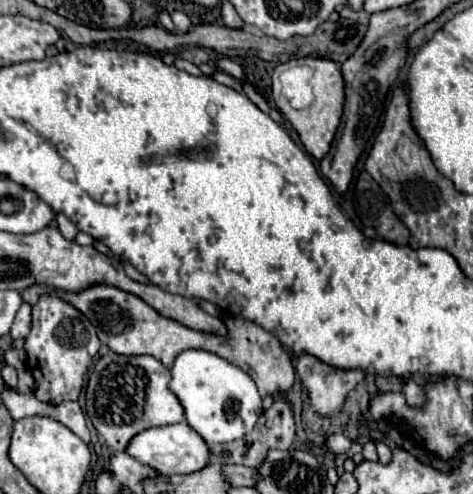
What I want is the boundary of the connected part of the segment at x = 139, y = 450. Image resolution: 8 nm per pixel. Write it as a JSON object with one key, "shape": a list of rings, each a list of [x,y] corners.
{"shape":[[[187,422],[149,428],[149,430],[137,434],[131,440],[127,454],[131,454],[139,462],[155,468],[159,474],[165,474],[165,476],[193,474],[195,470],[203,470],[203,466],[211,464],[211,456],[213,456],[207,442],[203,442],[203,438],[199,438],[199,434],[195,434],[195,430],[191,430],[191,426],[187,426]]]}

